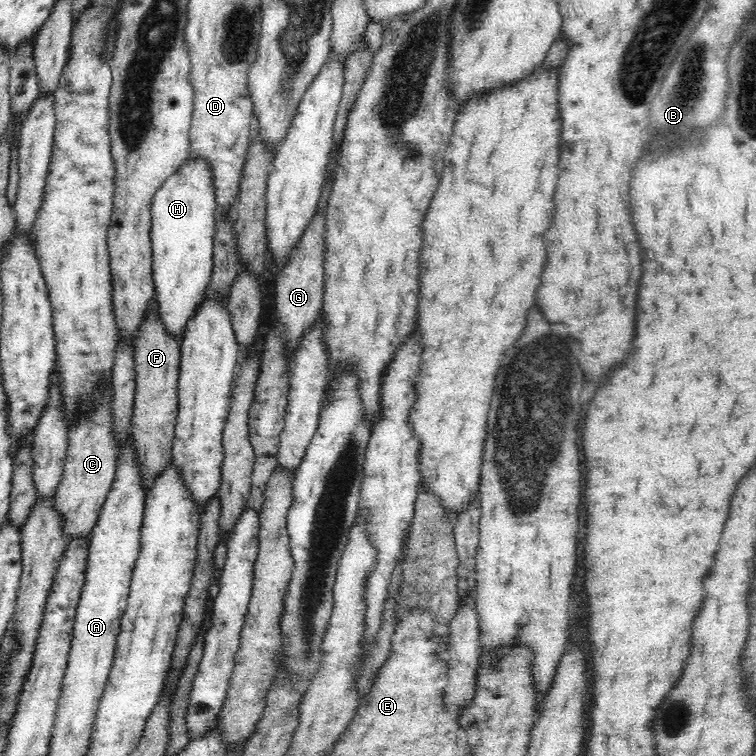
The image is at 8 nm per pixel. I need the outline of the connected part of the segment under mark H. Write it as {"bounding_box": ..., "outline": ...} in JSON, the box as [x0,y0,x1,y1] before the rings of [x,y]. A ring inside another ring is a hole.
{"bounding_box":[150,160,215,345],"outline":[[[204,160],[180,166],[153,196],[150,234],[154,301],[166,332],[180,345],[192,314],[204,302],[211,284],[215,212],[211,166]]]}

